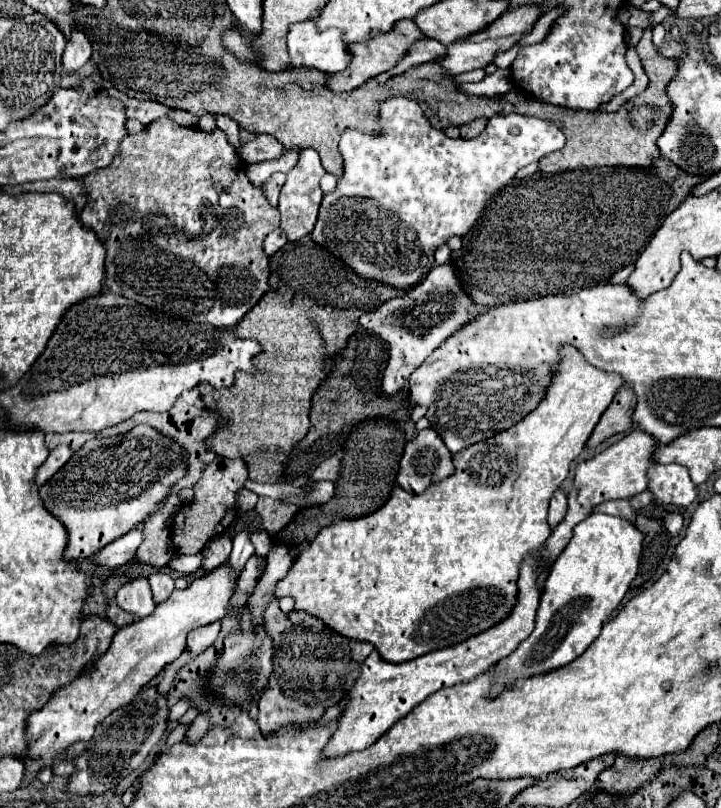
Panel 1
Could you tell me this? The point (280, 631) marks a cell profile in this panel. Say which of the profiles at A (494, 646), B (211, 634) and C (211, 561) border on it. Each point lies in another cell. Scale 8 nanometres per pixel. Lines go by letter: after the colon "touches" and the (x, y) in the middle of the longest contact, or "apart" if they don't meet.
A: touches (360, 672)
B: apart
C: apart

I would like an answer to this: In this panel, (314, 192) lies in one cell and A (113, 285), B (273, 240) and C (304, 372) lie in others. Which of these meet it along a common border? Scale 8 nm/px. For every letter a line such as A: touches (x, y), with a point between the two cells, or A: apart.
A: touches (279, 216)
B: touches (284, 232)
C: touches (300, 239)

